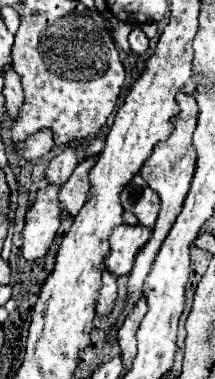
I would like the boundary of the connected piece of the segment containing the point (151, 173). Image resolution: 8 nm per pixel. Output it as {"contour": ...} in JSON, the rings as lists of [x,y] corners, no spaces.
{"contour":[[[180,92],[180,96],[178,96],[176,100],[178,100],[178,106],[180,106],[180,116],[174,120],[176,128],[174,128],[172,136],[170,136],[164,144],[158,144],[158,146],[156,146],[156,152],[154,152],[152,160],[148,160],[148,164],[144,164],[144,168],[140,170],[140,176],[146,178],[148,186],[160,194],[162,206],[160,206],[158,222],[156,222],[156,226],[154,226],[154,230],[152,230],[152,238],[150,238],[148,244],[140,250],[140,254],[136,256],[136,262],[134,262],[134,268],[132,268],[132,272],[128,274],[128,294],[130,294],[130,298],[128,298],[126,308],[124,308],[122,316],[118,318],[116,326],[108,332],[108,338],[110,338],[110,340],[118,334],[118,330],[120,330],[120,326],[122,326],[126,314],[134,308],[136,300],[140,298],[144,278],[148,276],[148,272],[150,272],[150,268],[152,268],[152,260],[156,258],[156,252],[160,250],[160,244],[164,242],[164,236],[168,236],[168,232],[170,232],[170,228],[172,228],[172,220],[176,220],[176,216],[180,214],[184,196],[188,194],[188,188],[190,188],[190,182],[192,182],[192,176],[194,176],[194,170],[196,170],[196,158],[198,158],[198,156],[196,156],[196,148],[192,146],[192,134],[194,134],[194,130],[196,130],[198,104],[196,104],[194,96],[182,94],[182,92]]]}

